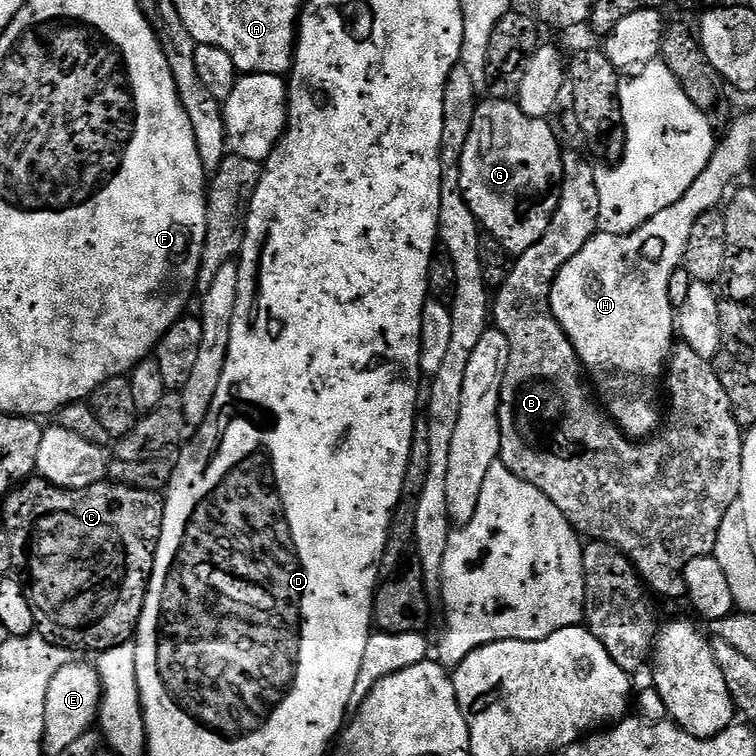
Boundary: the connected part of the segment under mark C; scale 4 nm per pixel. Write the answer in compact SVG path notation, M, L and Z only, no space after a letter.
M33 478L12 489L2 504L2 526L10 534L13 565L24 567L22 583L28 589L36 632L52 644L69 650L89 648L92 654L131 641L144 609L156 543L160 541L164 496L111 482L78 490L54 488L49 480Z

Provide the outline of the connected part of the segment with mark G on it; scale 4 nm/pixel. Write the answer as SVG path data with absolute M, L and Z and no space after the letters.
M485 99L477 103L474 122L470 126L470 136L466 146L462 146L460 159L460 189L466 206L474 214L477 224L487 235L498 241L510 254L530 250L534 242L546 234L554 211L553 197L544 196L548 188L555 189L564 174L565 149L560 148L560 140L547 119L527 117L516 102L511 100Z

